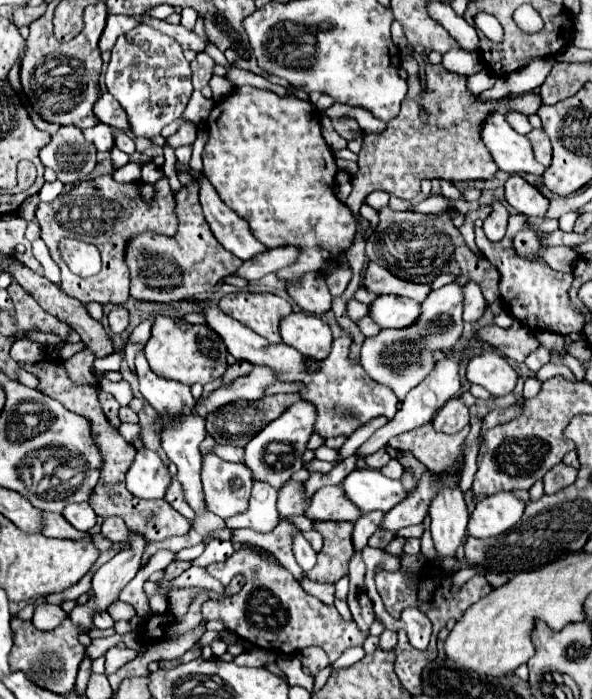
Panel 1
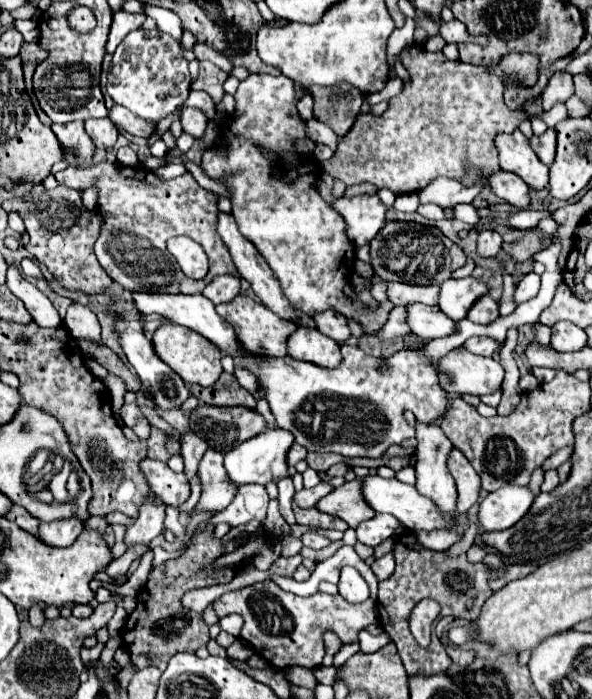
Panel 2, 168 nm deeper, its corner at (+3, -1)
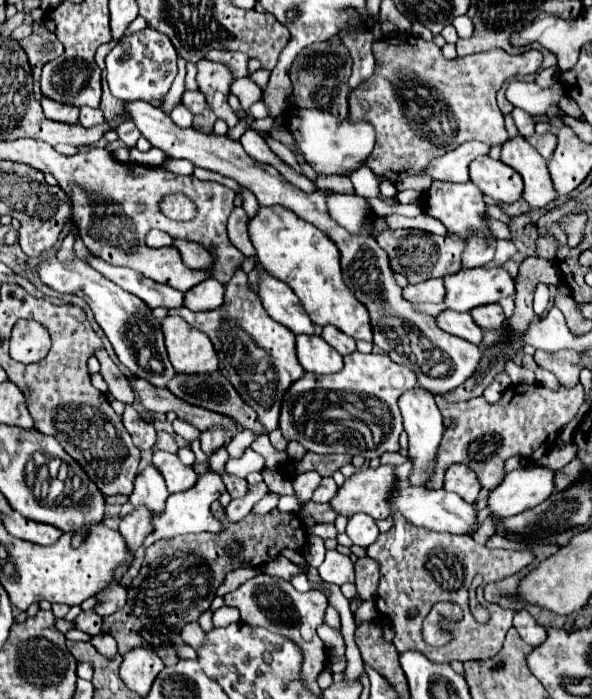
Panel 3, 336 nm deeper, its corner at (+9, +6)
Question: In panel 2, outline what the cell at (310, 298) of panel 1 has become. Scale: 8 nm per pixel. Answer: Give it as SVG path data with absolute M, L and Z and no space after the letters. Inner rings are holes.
M326 309L326 313L318 313L312 319L314 319L318 331L322 331L324 335L332 337L338 343L344 343L350 337L346 319L340 313L334 313L334 309Z

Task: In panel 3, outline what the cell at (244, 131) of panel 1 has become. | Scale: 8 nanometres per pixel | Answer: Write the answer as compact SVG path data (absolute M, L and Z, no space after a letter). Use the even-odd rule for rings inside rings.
M282 206L260 208L260 214L248 224L250 240L256 248L260 266L274 278L286 282L300 298L304 310L316 326L334 326L354 340L372 342L368 310L346 288L340 270L340 252L336 244L316 226L296 218Z

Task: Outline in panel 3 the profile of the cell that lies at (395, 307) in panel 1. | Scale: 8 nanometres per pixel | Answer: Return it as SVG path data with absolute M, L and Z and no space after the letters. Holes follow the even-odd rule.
M446 310L436 320L438 320L438 326L444 332L454 334L458 338L464 338L464 340L480 346L480 338L484 334L482 334L480 326L476 326L476 322L472 320L470 312L452 312L452 310Z

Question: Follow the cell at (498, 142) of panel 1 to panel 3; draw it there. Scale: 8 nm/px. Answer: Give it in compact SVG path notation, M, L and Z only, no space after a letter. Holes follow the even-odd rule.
M518 136L514 140L504 142L502 162L512 166L522 176L524 180L522 198L532 208L546 208L550 202L558 198L550 172L546 168L546 160L538 154L534 146L526 142L526 138Z

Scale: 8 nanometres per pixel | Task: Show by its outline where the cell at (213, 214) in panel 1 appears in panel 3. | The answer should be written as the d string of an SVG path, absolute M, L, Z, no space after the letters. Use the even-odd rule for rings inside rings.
M256 264L256 270L260 272L260 286L258 286L258 296L266 308L266 312L280 324L284 324L288 330L294 334L316 334L312 320L308 318L306 310L300 306L300 300L296 294L288 288L288 284L270 278L260 264Z

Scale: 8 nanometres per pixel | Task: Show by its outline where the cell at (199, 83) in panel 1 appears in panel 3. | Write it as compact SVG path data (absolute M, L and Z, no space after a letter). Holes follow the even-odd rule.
M204 58L198 62L196 82L198 82L198 88L206 94L206 100L208 100L208 106L212 108L212 112L220 120L224 120L230 128L234 128L238 124L238 116L228 106L230 86L234 82L232 72L228 72L226 66Z

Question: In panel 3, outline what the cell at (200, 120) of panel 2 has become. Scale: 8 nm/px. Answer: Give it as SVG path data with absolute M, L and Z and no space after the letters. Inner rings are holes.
M186 90L182 96L182 104L192 112L192 114L202 114L202 110L206 108L206 98L200 90Z

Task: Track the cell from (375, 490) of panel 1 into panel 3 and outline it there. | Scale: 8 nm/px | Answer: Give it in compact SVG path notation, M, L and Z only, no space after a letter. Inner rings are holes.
M398 486L390 498L392 512L402 512L408 522L414 526L422 526L436 532L450 532L450 534L474 534L476 532L476 518L478 510L476 504L464 502L458 494L446 490L426 490L416 486Z

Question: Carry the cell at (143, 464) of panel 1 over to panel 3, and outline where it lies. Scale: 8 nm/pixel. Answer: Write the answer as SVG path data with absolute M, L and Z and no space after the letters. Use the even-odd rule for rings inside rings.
M158 450L158 452L154 452L152 462L162 472L170 494L184 492L184 490L188 490L188 488L192 488L196 484L198 474L190 466L184 466L176 454Z

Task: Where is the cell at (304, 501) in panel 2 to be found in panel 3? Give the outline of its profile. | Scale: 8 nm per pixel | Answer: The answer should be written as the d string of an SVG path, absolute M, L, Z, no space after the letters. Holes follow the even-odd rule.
M324 478L324 482L316 488L312 500L314 502L330 502L332 496L336 496L336 492L338 492L338 486L336 486L334 478Z

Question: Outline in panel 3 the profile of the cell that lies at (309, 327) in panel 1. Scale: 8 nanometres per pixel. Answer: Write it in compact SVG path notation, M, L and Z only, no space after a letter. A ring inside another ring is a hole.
M296 336L296 350L298 350L298 360L304 366L306 372L312 374L334 374L342 370L342 356L332 350L324 342L322 336Z

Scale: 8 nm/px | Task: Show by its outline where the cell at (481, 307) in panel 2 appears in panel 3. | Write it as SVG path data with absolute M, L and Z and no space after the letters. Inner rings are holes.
M486 304L486 306L478 306L472 312L474 322L482 328L482 330L494 330L500 328L504 324L504 312L500 308L500 304Z

